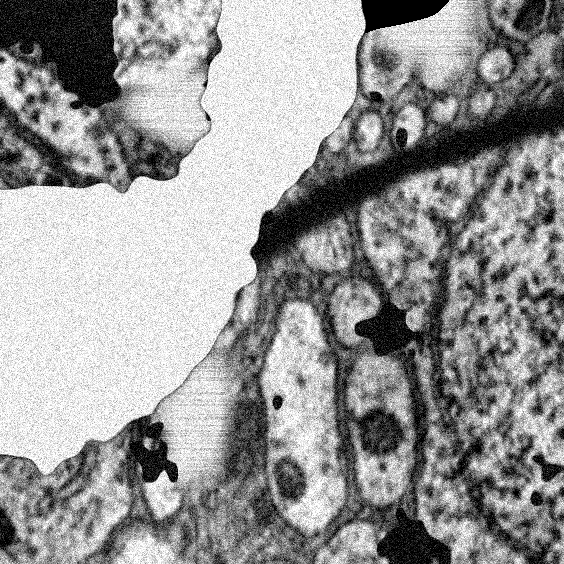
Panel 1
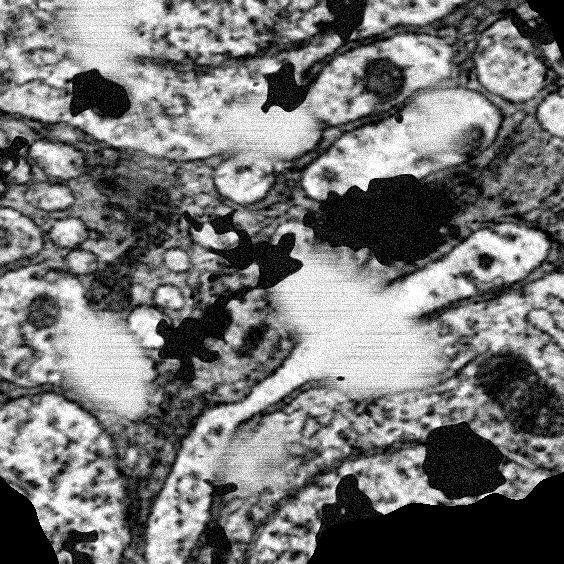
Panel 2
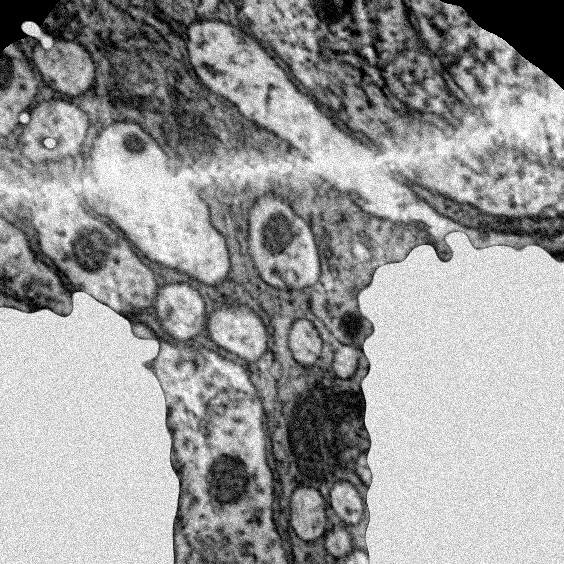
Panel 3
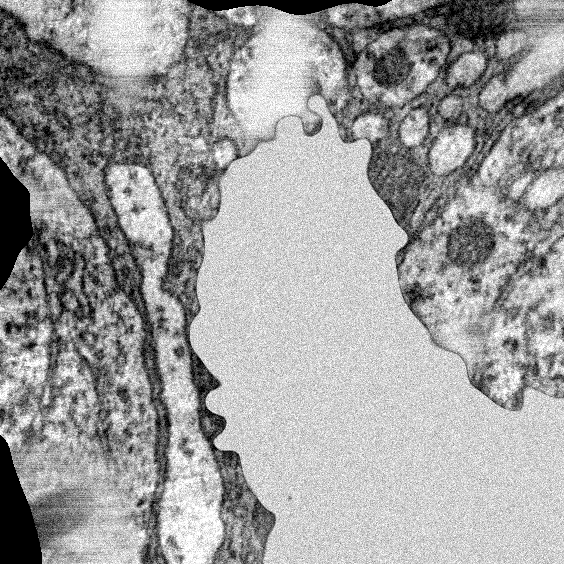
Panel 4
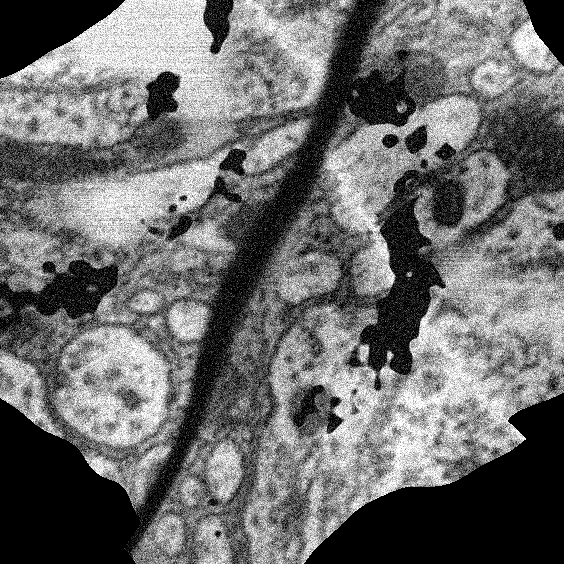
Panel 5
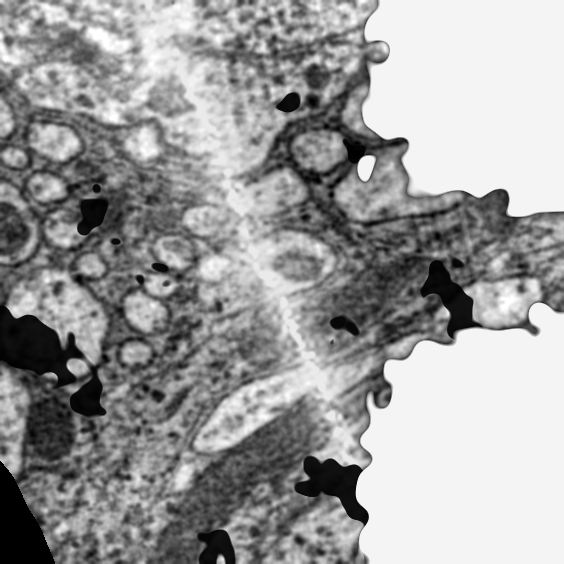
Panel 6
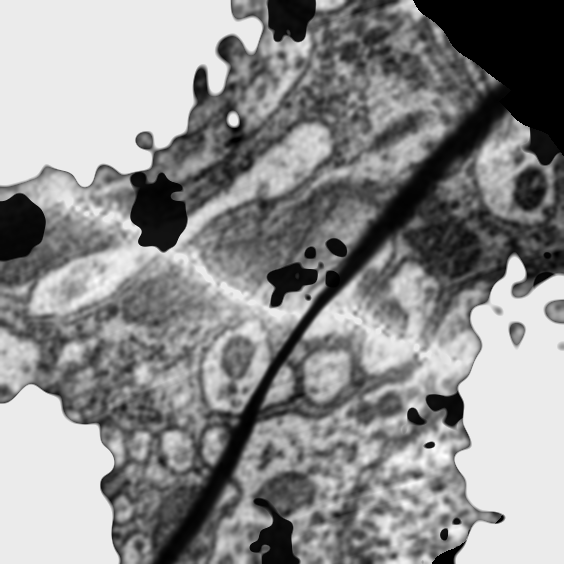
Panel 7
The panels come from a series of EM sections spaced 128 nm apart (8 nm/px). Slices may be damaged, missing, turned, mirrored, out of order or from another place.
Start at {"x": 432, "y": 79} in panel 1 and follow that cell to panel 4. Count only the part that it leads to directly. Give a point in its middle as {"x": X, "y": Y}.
{"x": 465, "y": 72}

